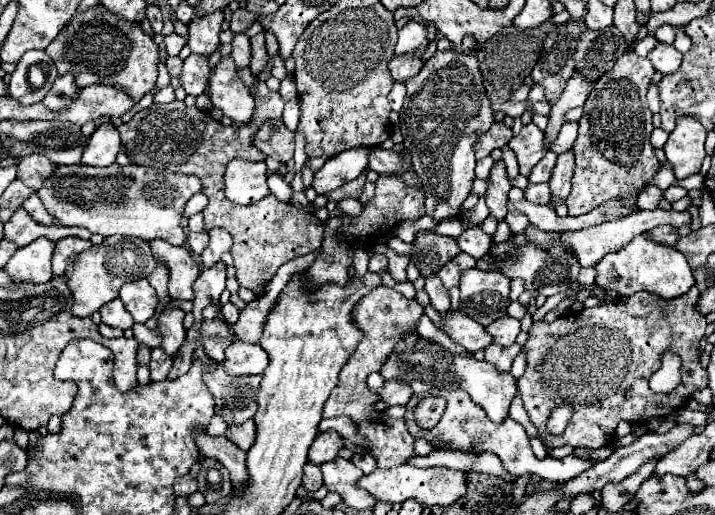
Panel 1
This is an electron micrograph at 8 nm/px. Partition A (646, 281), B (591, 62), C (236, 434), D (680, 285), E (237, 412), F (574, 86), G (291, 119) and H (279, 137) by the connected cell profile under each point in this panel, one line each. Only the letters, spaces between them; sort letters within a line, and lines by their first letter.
A D
B
C
E
F
G
H

